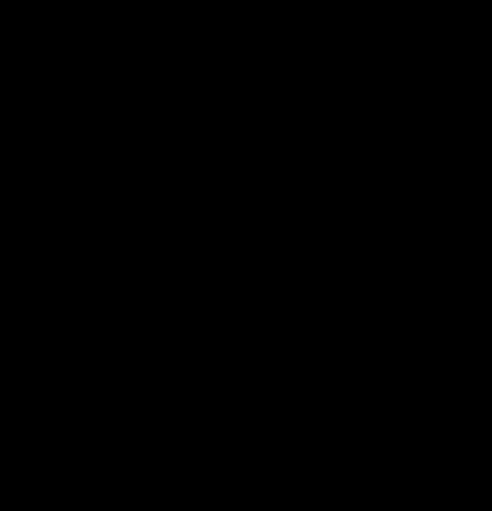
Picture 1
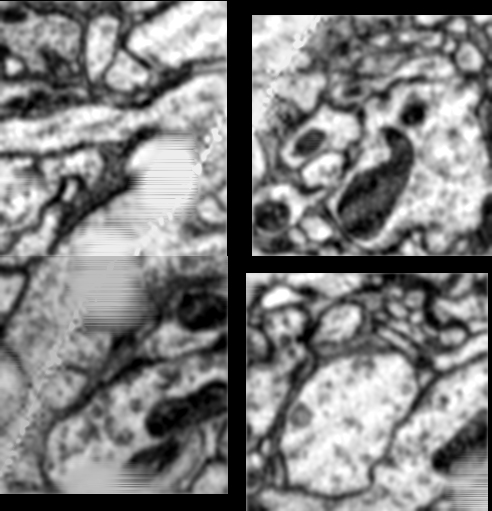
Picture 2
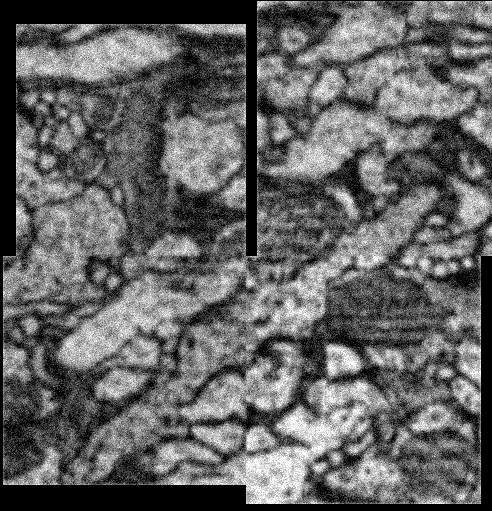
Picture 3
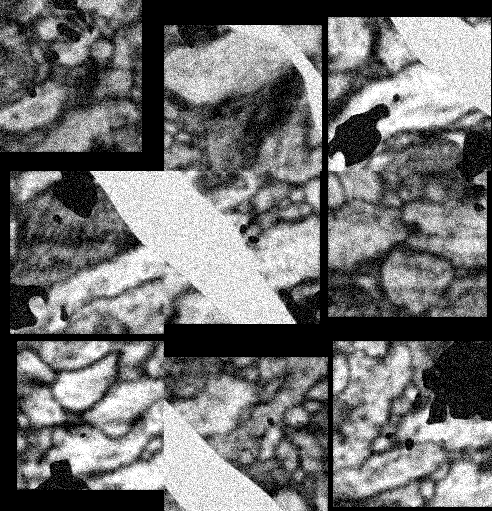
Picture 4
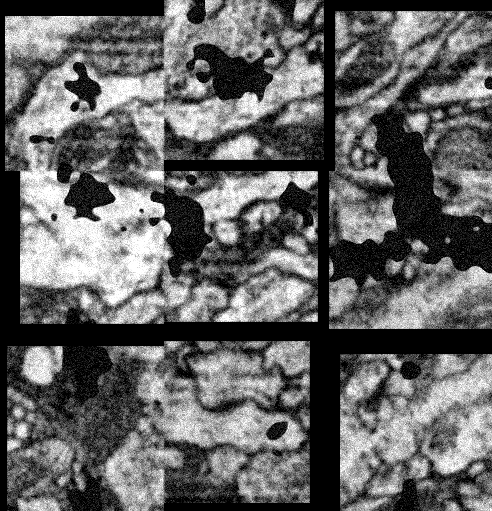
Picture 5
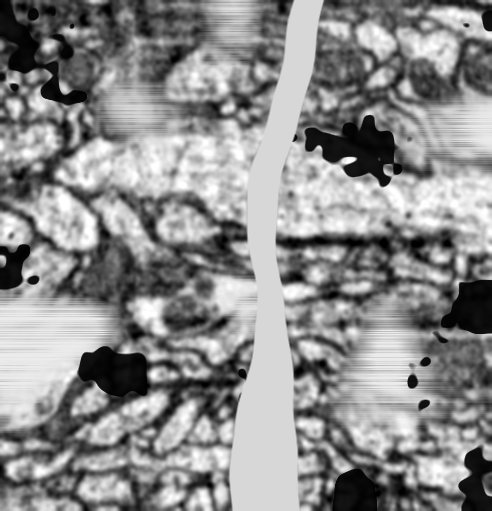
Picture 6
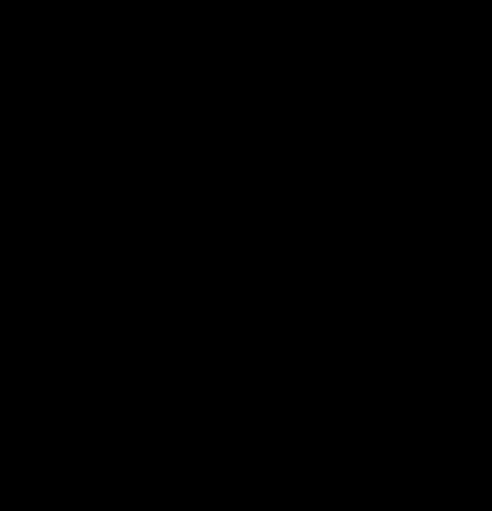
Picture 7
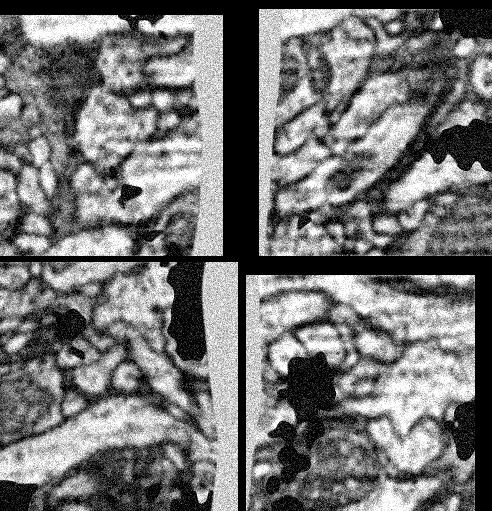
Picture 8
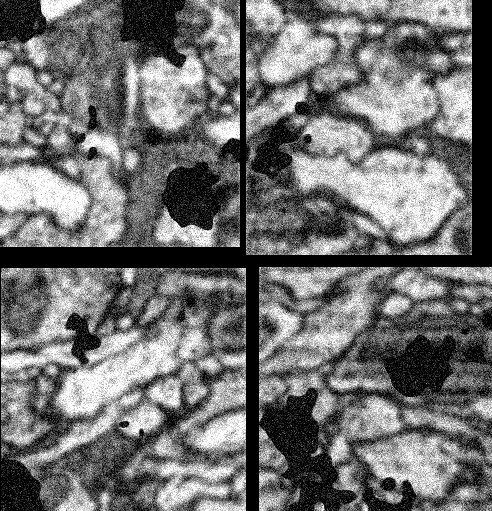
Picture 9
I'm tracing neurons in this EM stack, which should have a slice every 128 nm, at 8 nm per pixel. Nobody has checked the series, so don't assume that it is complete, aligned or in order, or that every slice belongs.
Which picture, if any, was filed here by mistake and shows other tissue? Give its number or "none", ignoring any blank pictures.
2

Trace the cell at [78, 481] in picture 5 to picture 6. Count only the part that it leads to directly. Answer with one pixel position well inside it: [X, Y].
[179, 224]

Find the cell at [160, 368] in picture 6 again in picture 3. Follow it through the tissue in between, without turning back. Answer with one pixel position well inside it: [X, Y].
[168, 364]

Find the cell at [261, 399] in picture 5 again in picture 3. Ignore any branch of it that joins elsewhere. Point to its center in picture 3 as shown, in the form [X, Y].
[299, 424]

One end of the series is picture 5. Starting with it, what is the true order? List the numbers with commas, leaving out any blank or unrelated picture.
5, 8, 4, 3, 9, 6

